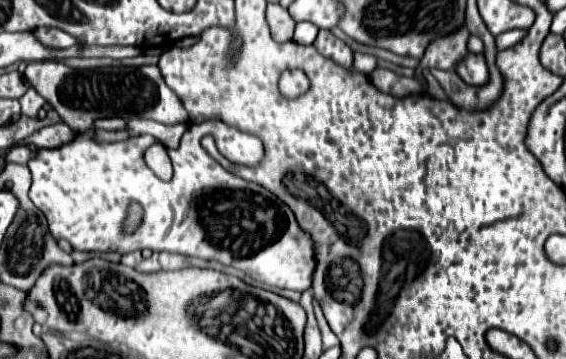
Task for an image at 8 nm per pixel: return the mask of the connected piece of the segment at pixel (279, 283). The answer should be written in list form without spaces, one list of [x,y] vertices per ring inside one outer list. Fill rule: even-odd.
[[[212,122],[190,124],[188,134],[184,134],[184,138],[182,138],[182,142],[180,142],[180,148],[178,148],[178,150],[168,150],[168,156],[170,156],[170,160],[172,160],[172,164],[174,164],[174,176],[172,176],[172,180],[168,180],[168,182],[162,182],[160,178],[156,178],[156,176],[148,170],[148,166],[144,164],[144,158],[142,158],[144,150],[154,144],[154,136],[134,136],[134,138],[128,138],[128,140],[124,140],[124,142],[112,142],[112,144],[110,144],[110,142],[108,142],[108,144],[102,142],[102,144],[98,144],[98,142],[92,140],[90,130],[88,130],[88,132],[82,132],[82,134],[78,134],[76,140],[70,142],[70,144],[64,144],[64,146],[58,146],[58,148],[42,148],[42,150],[38,150],[38,154],[28,162],[28,168],[30,168],[30,172],[32,172],[30,200],[32,200],[32,202],[36,204],[36,208],[40,208],[42,214],[46,216],[50,234],[52,234],[56,240],[60,240],[60,238],[68,240],[68,242],[72,244],[72,248],[78,250],[78,252],[120,252],[120,254],[128,254],[128,252],[134,252],[134,250],[150,248],[152,252],[170,252],[170,254],[182,254],[182,256],[196,256],[196,258],[204,258],[204,260],[216,260],[216,262],[220,262],[220,264],[224,264],[224,266],[234,266],[234,268],[242,270],[244,274],[248,274],[252,280],[264,282],[264,284],[268,284],[268,286],[288,288],[288,290],[298,290],[298,292],[308,290],[308,288],[310,288],[312,270],[314,270],[314,266],[316,266],[316,262],[314,262],[314,250],[312,250],[312,240],[310,240],[306,234],[302,234],[302,230],[300,230],[300,226],[298,226],[298,222],[296,222],[292,210],[290,210],[284,202],[280,202],[272,192],[264,190],[262,186],[256,186],[254,182],[248,182],[248,180],[242,180],[242,178],[234,176],[232,172],[224,170],[214,158],[210,158],[210,154],[206,154],[206,150],[202,148],[200,140],[202,140],[204,134],[210,134],[210,130],[212,130]],[[132,202],[140,204],[140,208],[142,208],[142,220],[140,220],[140,226],[138,226],[134,232],[124,232],[124,220],[126,220],[126,216],[128,216],[128,208],[130,208]]]

